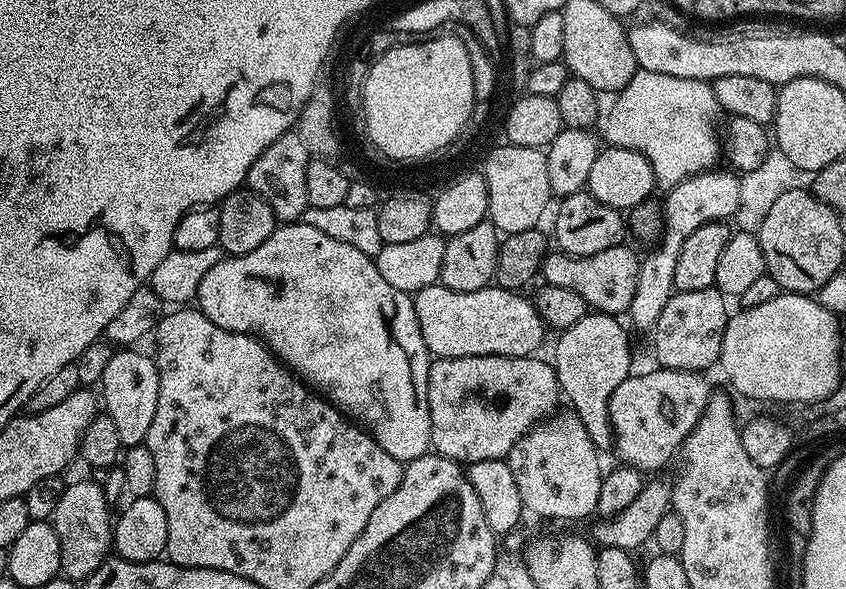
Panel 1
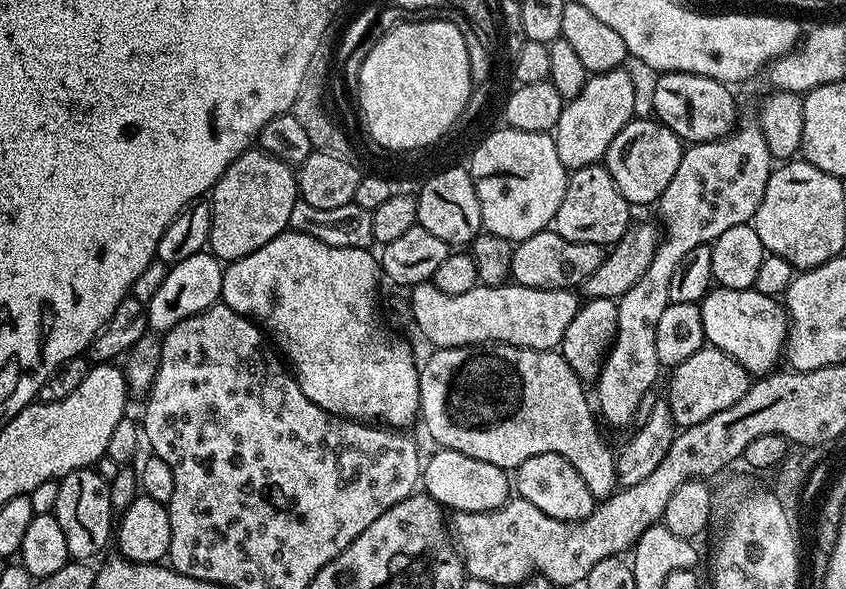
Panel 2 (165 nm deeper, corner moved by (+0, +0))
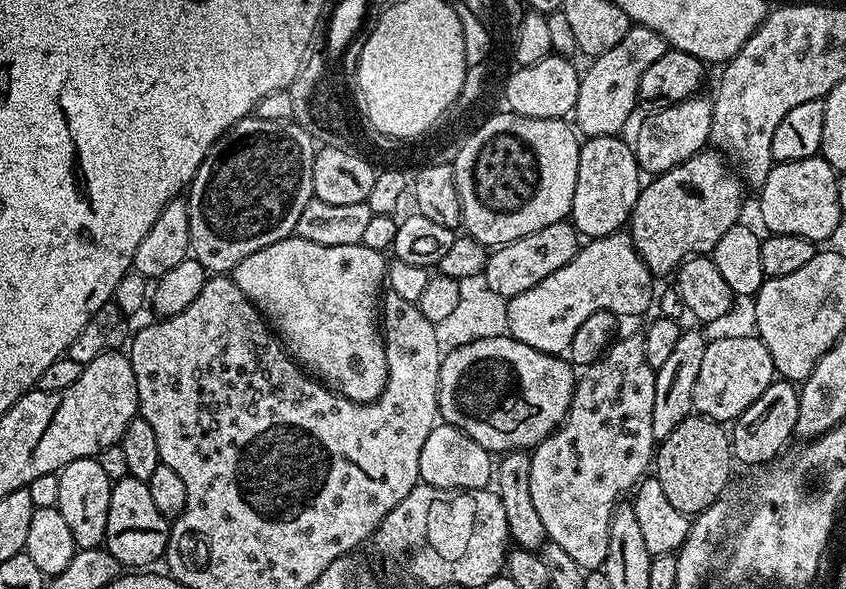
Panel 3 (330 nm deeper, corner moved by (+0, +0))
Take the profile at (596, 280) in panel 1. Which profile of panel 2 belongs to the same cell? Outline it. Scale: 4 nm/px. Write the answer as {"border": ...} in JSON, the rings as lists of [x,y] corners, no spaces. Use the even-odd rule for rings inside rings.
{"border":[[[545,230],[538,234],[530,234],[530,238],[519,241],[512,249],[510,270],[511,279],[517,284],[533,288],[534,290],[569,290],[579,289],[602,266],[606,255],[603,244],[590,242],[566,242],[554,230]]]}

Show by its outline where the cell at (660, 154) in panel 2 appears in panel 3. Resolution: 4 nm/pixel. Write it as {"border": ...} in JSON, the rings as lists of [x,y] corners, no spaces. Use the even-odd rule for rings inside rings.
{"border":[[[700,94],[680,104],[669,104],[667,108],[656,108],[653,113],[641,122],[634,139],[636,161],[641,173],[665,172],[705,151],[712,138],[712,102],[707,95]]]}

